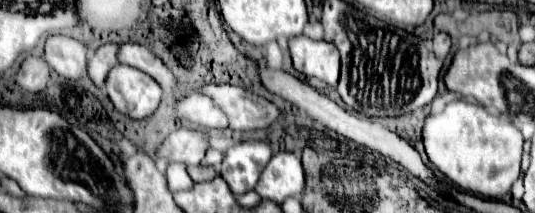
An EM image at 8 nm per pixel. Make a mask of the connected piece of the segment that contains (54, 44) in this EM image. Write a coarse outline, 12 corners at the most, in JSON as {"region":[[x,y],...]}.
{"region":[[64,35],[48,37],[44,59],[58,75],[80,79],[86,45]]}

